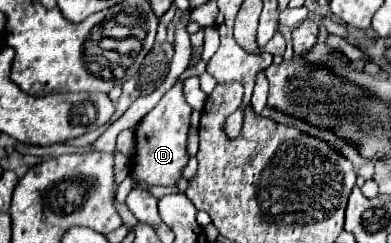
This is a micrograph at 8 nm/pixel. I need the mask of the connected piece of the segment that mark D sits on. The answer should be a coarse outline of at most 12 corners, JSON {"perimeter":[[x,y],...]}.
{"perimeter":[[177,81],[135,127],[133,187],[175,187],[191,107]]}

